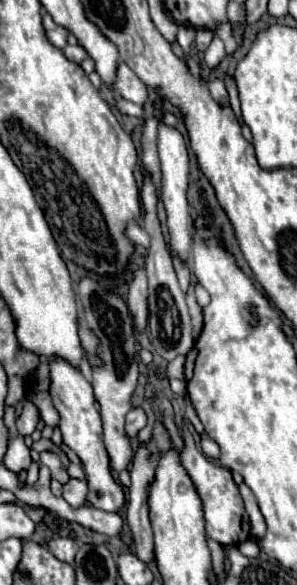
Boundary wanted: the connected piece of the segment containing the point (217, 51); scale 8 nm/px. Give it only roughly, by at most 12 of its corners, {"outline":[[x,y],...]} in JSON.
{"outline":[[214,34],[204,60],[210,68],[220,64],[226,52],[224,42]]}

